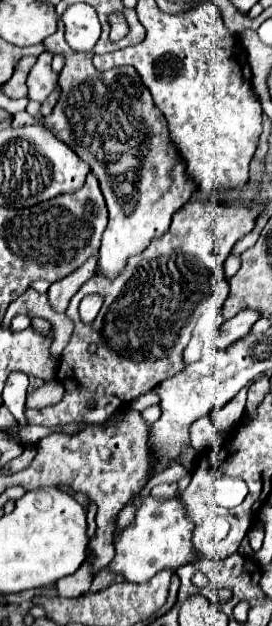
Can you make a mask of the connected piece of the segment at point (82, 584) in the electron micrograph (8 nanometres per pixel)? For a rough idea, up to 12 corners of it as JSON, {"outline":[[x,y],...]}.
{"outline":[[92,554],[74,574],[57,583],[57,595],[73,598],[86,593],[94,579]]}

